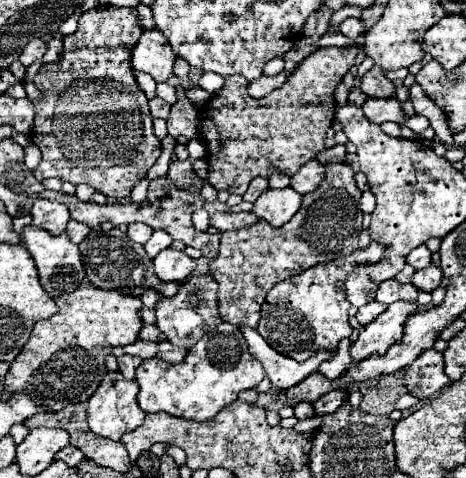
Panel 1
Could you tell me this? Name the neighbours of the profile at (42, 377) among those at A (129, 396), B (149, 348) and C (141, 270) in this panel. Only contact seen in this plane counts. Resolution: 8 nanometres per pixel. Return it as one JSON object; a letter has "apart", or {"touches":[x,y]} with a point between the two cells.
{"A":{"touches":[96,388]},"B":{"touches":[130,343]},"C":{"touches":[112,289]}}

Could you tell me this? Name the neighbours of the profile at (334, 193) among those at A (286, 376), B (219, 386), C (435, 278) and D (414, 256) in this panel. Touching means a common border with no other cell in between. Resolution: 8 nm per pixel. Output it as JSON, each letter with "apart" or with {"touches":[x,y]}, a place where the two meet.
{"A":{"touches":[248,327]},"B":{"touches":[232,323]},"C":"apart","D":"apart"}

